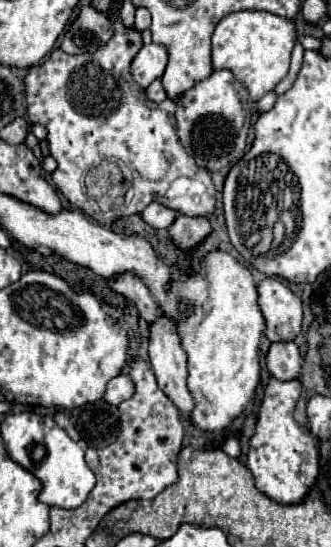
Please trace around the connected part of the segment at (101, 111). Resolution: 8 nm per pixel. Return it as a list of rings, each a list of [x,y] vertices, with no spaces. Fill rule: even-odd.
[[[111,19],[111,25],[115,31],[113,37],[95,53],[67,55],[65,51],[55,49],[43,63],[33,65],[25,77],[29,121],[47,129],[51,157],[57,161],[57,169],[51,173],[53,183],[75,207],[99,223],[113,223],[119,217],[137,213],[137,209],[143,211],[149,201],[159,201],[169,209],[189,213],[189,217],[209,217],[215,211],[215,187],[207,169],[201,169],[187,155],[175,133],[175,103],[171,99],[165,99],[163,103],[149,101],[145,91],[133,81],[129,73],[133,57],[143,47],[141,33],[135,27],[125,27],[121,19]],[[149,153],[169,155],[169,171],[159,183],[137,183],[135,197],[121,211],[121,215],[99,213],[97,203],[87,201],[83,179],[93,163],[101,159],[127,161],[131,157],[147,157]],[[179,177],[203,185],[205,191],[185,193],[169,199],[165,193]]]

